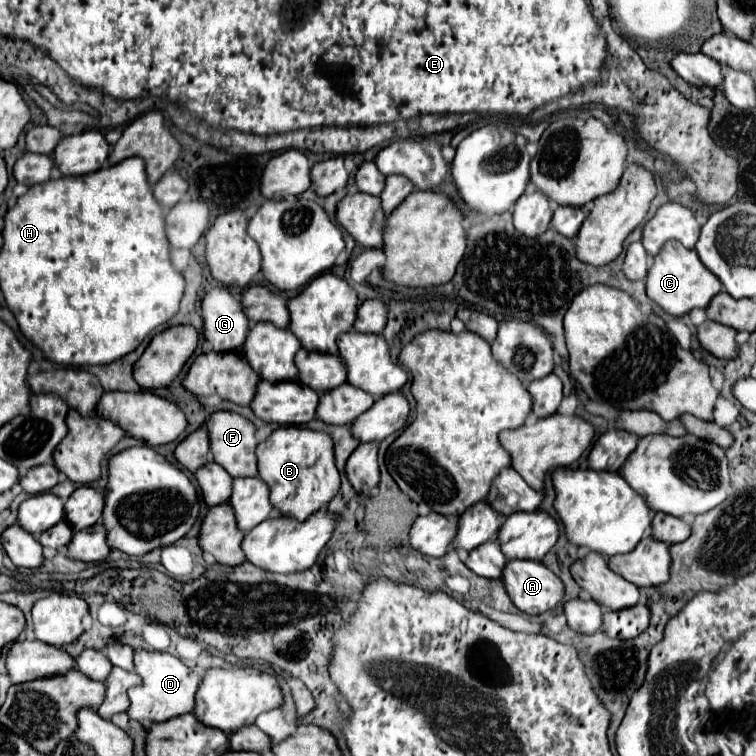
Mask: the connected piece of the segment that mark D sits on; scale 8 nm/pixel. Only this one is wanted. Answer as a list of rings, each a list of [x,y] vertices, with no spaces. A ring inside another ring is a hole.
[[[136,650],[134,672],[142,678],[142,684],[128,690],[130,706],[126,714],[132,720],[138,720],[142,726],[148,726],[152,724],[152,720],[168,720],[172,716],[182,716],[182,714],[192,712],[194,694],[200,684],[200,676],[194,674],[188,666],[184,666],[176,656],[166,654],[166,652]]]

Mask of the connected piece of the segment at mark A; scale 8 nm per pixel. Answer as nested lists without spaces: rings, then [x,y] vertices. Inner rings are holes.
[[[510,560],[502,582],[514,606],[530,616],[552,610],[564,598],[562,580],[542,562]]]

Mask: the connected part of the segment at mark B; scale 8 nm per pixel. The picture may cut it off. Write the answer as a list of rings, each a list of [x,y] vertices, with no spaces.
[[[298,426],[276,428],[256,448],[258,476],[270,488],[270,500],[286,516],[304,522],[316,508],[326,506],[340,490],[340,474],[334,464],[334,442],[326,432],[314,432]]]

